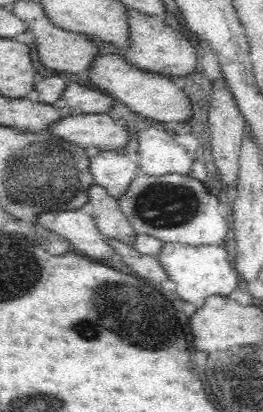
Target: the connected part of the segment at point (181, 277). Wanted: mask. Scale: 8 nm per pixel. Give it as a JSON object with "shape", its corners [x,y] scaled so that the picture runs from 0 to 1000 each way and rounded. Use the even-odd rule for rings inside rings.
{"shape":[[[624,590],[612,612],[589,621],[620,643],[643,677],[669,689],[669,706],[650,718],[684,733],[726,733],[741,745],[764,748],[787,721],[840,716],[863,721],[882,704],[901,699],[909,663],[886,650],[886,636],[871,631],[863,602],[844,592],[726,597],[696,590]]]}

